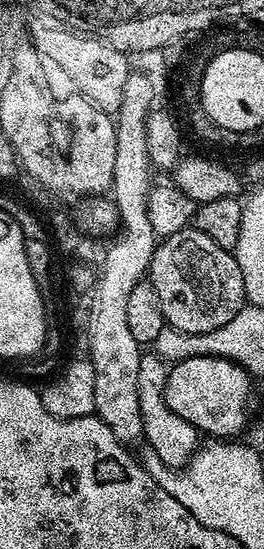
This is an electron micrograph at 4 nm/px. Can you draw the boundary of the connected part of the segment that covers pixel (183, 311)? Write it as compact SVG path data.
M195 226L178 230L178 234L170 234L157 243L148 267L147 279L151 280L162 301L165 325L186 334L210 334L210 330L226 326L226 322L230 322L234 314L238 314L246 306L242 270L235 255L229 249L218 246L218 242L206 238L206 234L199 232Z

